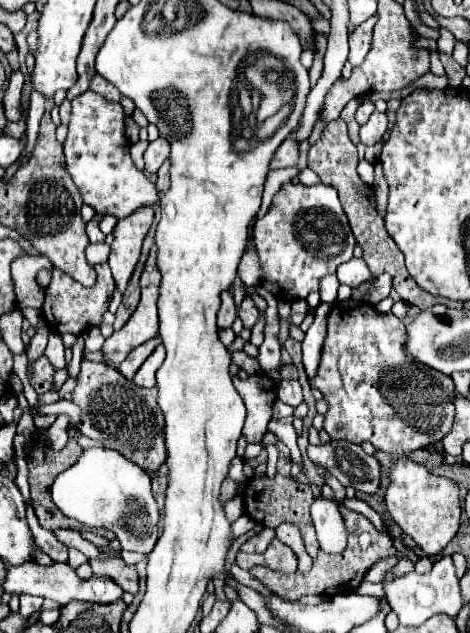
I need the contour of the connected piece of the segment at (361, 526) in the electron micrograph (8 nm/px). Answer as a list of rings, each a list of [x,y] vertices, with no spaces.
[[[341,507],[341,515],[349,533],[349,545],[341,555],[327,555],[323,551],[319,551],[319,557],[313,561],[313,567],[309,573],[293,573],[293,575],[281,575],[275,573],[271,569],[265,567],[255,567],[251,571],[251,575],[259,581],[263,581],[273,593],[281,593],[281,597],[289,597],[289,599],[299,599],[303,595],[319,595],[319,597],[333,597],[339,593],[355,593],[359,583],[363,581],[365,573],[369,571],[369,567],[373,563],[377,563],[379,559],[387,559],[391,555],[397,555],[397,549],[393,547],[393,537],[389,533],[381,533],[375,529],[375,525],[359,515],[353,513],[345,507]]]

